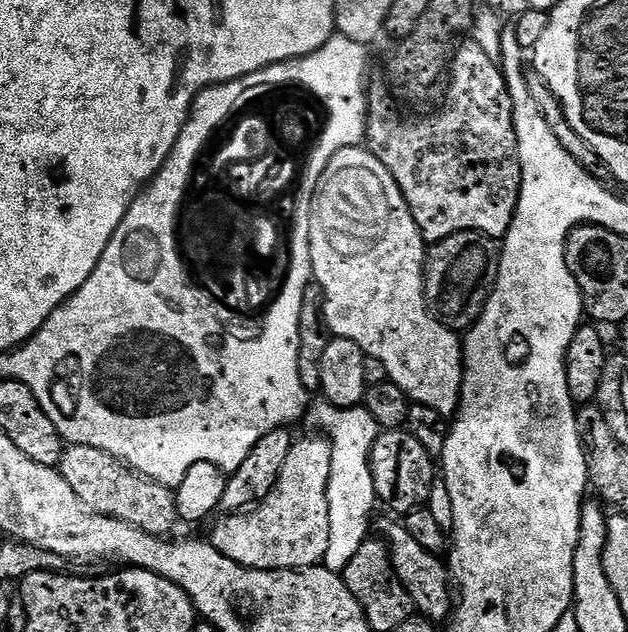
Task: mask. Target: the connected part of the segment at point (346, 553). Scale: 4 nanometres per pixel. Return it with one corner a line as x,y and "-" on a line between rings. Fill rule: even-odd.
319,398
307,416
308,429
322,434
331,444
331,469
329,470
329,550
323,555
322,567
342,574
345,566
361,550
363,543
373,532
371,511
377,508
377,497
371,473
371,451
381,431
378,422
362,406
358,408
334,408

